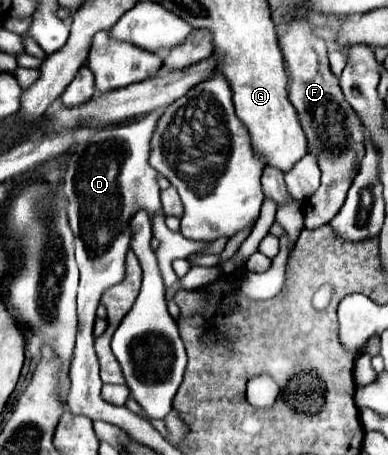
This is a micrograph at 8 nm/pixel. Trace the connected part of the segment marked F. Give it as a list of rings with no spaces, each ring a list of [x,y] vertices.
[[[299,19],[291,21],[289,33],[283,37],[281,45],[285,63],[291,73],[289,101],[299,113],[299,123],[305,131],[309,153],[317,157],[321,169],[321,185],[309,197],[309,201],[305,201],[303,207],[305,227],[317,229],[329,223],[341,209],[345,195],[353,183],[353,177],[359,171],[361,159],[365,155],[365,135],[361,129],[363,125],[353,107],[347,109],[347,101],[339,87],[339,79],[329,69],[327,45],[313,33],[313,27]]]

